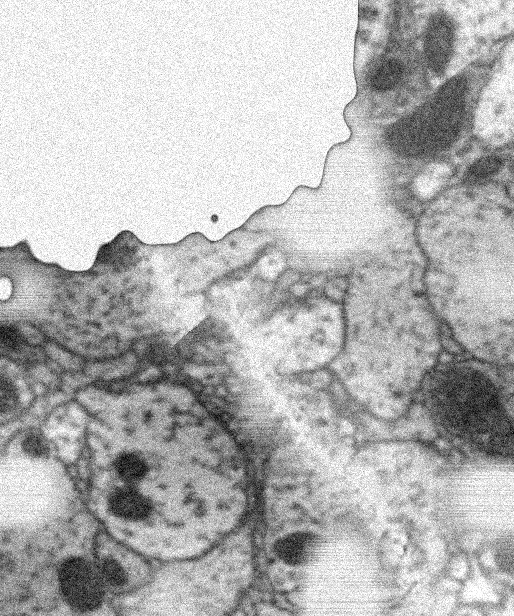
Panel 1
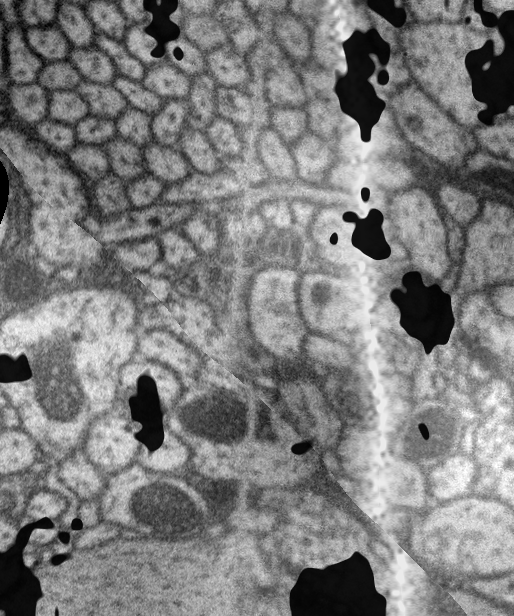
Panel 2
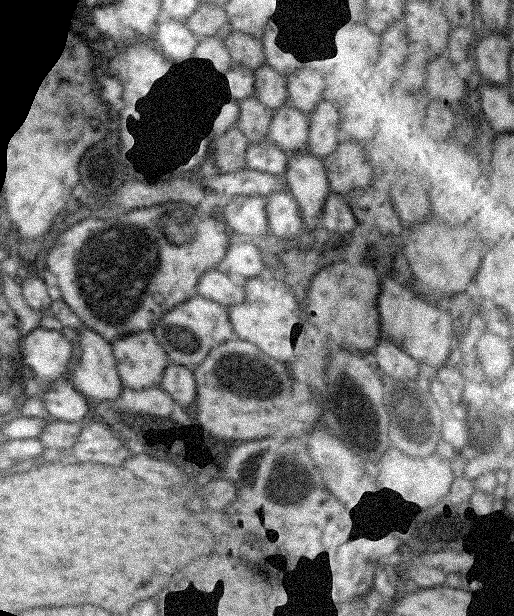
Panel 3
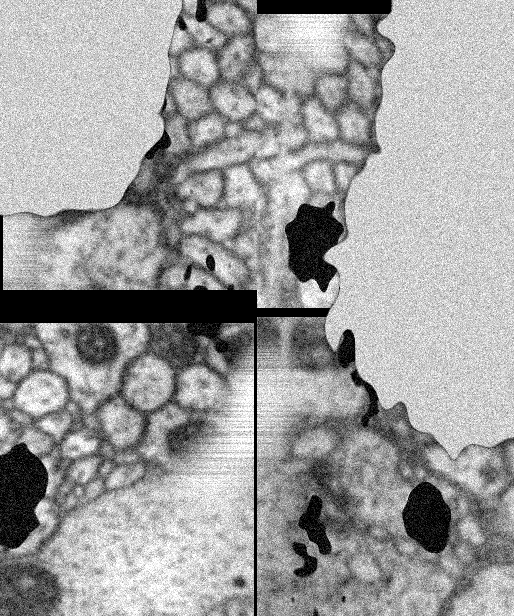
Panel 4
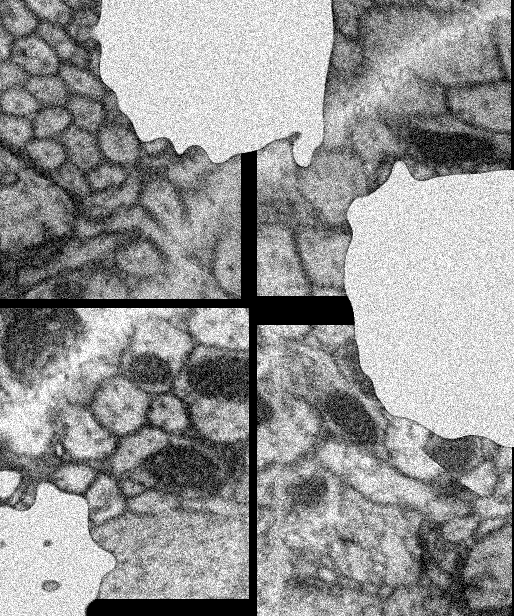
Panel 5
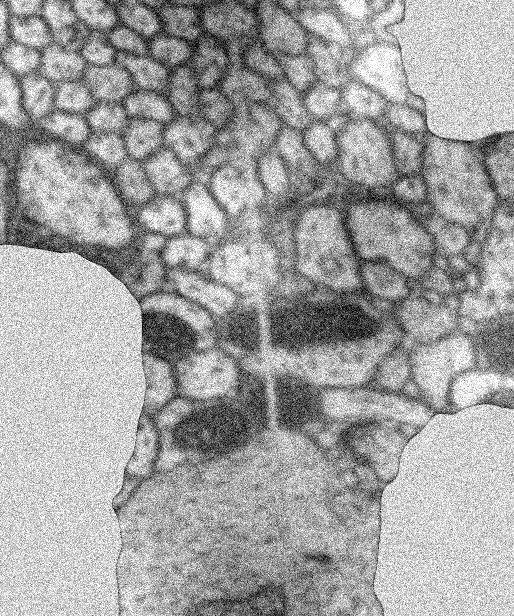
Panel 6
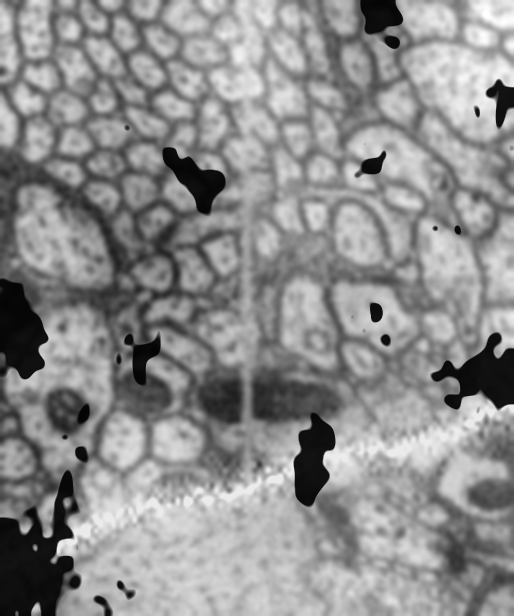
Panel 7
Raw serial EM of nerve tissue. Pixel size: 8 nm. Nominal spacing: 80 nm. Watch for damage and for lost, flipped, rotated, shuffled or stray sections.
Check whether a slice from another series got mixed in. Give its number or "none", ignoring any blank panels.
1

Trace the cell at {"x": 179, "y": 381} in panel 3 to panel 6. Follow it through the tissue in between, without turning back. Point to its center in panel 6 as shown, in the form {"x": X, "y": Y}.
{"x": 209, "y": 375}

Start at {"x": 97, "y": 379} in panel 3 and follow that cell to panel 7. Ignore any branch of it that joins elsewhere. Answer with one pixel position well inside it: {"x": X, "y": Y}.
{"x": 101, "y": 489}

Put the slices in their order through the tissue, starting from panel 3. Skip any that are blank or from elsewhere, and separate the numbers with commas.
3, 5, 2, 4, 7, 6

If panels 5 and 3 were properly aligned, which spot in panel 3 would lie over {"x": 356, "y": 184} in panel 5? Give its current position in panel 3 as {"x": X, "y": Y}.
{"x": 465, "y": 268}

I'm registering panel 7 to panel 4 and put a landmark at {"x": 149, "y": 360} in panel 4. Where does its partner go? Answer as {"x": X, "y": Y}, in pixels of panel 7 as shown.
{"x": 116, "y": 414}

